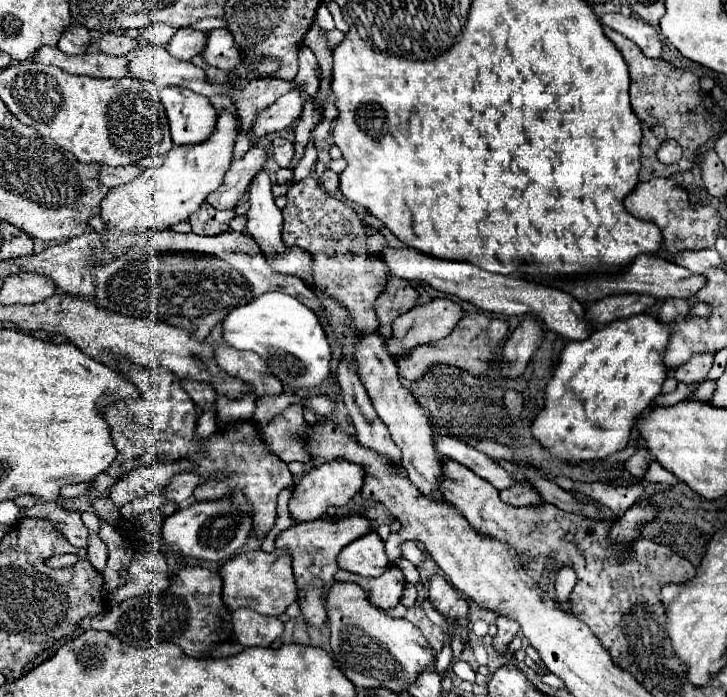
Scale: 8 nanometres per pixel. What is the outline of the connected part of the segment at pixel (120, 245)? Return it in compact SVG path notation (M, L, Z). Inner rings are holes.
M221 113L219 119L217 119L217 127L215 127L213 135L205 143L181 145L181 147L175 145L167 153L165 163L161 167L149 167L135 181L113 187L107 193L107 197L101 201L101 219L105 221L107 227L101 231L103 243L99 247L93 247L93 263L95 265L109 263L115 257L125 255L129 249L145 247L145 245L149 245L149 239L155 233L159 233L163 229L169 229L175 223L187 221L201 207L201 203L207 199L207 195L213 193L223 183L223 175L227 173L227 169L233 161L233 145L235 145L235 139L237 139L237 127L239 127L239 119L235 115Z

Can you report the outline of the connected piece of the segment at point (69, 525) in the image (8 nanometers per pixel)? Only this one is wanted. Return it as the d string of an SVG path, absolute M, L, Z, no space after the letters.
M37 503L35 507L25 511L25 517L41 517L41 519L49 519L55 529L59 533L63 533L63 537L75 545L75 547L87 547L87 527L81 521L81 513L79 511L69 511L65 507L61 507L59 503Z

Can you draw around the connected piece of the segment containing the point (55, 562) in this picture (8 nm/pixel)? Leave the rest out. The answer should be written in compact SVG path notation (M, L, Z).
M59 555L59 557L51 557L51 559L47 559L45 563L49 565L49 567L57 567L57 569L61 569L61 567L69 567L69 565L73 565L75 563L75 555Z

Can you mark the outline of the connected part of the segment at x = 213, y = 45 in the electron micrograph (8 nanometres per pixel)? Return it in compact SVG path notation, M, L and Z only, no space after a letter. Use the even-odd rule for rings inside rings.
M215 29L207 37L207 47L203 51L203 59L219 67L223 71L233 73L243 61L241 61L241 49L237 49L233 35L227 29Z

